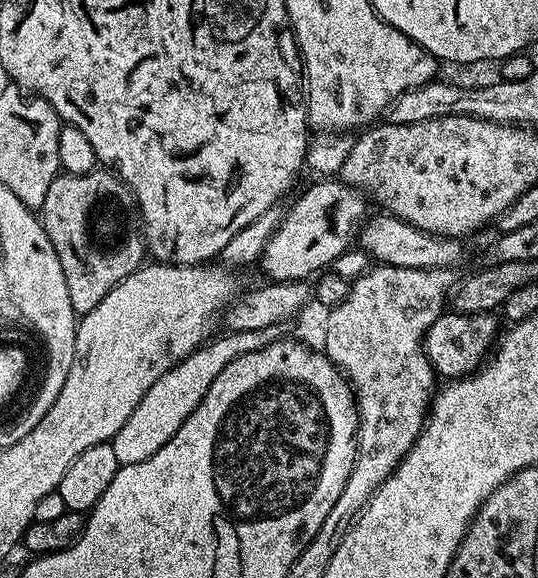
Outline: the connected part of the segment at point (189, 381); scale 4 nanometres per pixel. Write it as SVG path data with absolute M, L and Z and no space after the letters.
M276 324L259 330L226 331L225 336L218 335L210 339L201 347L196 348L187 358L180 360L174 368L167 370L167 374L163 374L147 390L147 394L143 394L135 410L131 410L131 416L127 418L127 422L123 422L123 426L113 435L111 443L118 465L143 462L151 458L151 454L163 450L163 446L167 446L167 442L175 438L175 430L179 430L179 426L187 422L195 406L203 402L211 382L215 382L215 378L219 376L219 370L223 370L227 362L235 362L235 358L249 354L251 350L261 350L263 346L275 342L279 338L277 331L279 328Z

